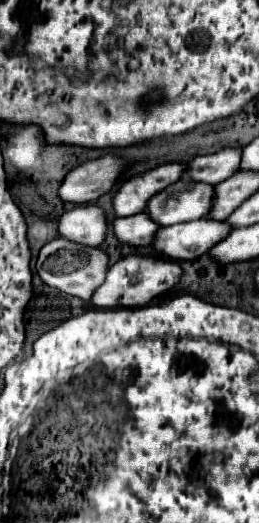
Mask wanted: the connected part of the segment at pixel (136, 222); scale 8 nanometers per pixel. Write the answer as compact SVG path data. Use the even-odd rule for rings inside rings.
M138 213L130 217L120 217L114 221L114 233L122 243L140 247L140 245L152 245L160 225L148 215Z

